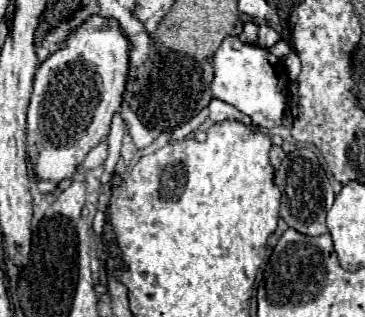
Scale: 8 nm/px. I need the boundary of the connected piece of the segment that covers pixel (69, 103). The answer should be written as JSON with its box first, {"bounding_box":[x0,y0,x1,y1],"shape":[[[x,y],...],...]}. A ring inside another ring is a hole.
{"bounding_box":[28,16,128,182],"shape":[[[90,16],[70,32],[64,48],[40,64],[28,108],[28,154],[36,178],[52,182],[72,178],[86,154],[108,136],[110,120],[122,104],[126,76],[128,40],[114,20],[102,16]]]}

